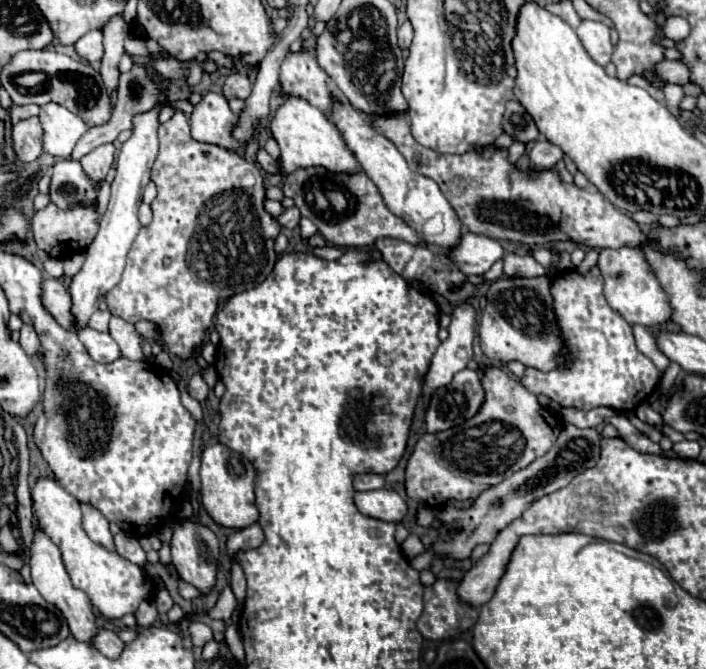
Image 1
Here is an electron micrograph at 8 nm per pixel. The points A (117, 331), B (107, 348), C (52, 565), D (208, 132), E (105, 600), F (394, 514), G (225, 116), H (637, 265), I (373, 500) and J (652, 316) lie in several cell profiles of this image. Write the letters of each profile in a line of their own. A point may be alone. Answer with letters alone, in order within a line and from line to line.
A
B
C
D G
E
F I
H J

